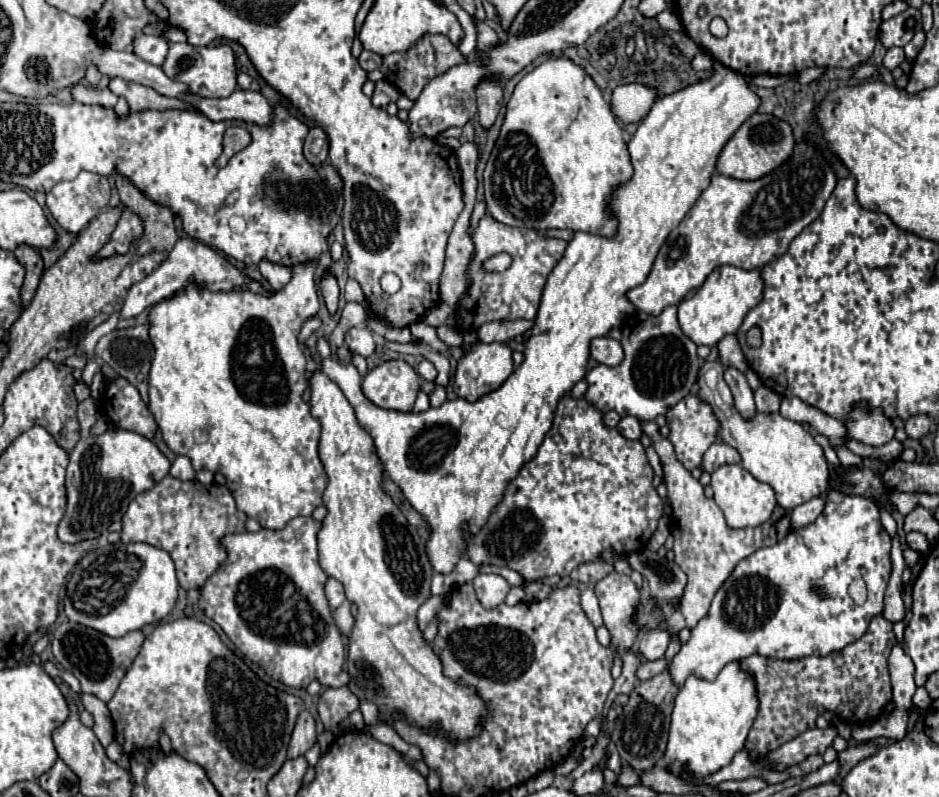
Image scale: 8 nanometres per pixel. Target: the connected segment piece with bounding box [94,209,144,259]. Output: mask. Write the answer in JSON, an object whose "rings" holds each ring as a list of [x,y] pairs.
{"rings":[[[122,211],[112,235],[110,235],[110,241],[102,245],[102,249],[94,255],[96,259],[104,259],[104,257],[112,257],[112,255],[124,255],[128,249],[130,249],[130,243],[140,239],[144,233],[144,225],[142,225],[142,219],[132,213],[132,211]]]}

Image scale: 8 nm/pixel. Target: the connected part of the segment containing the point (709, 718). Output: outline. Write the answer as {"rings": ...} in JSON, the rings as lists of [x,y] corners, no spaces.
{"rings":[[[738,661],[728,663],[714,681],[690,675],[676,695],[664,753],[666,767],[684,779],[702,779],[720,771],[744,747],[756,711],[758,697],[752,675],[742,671]]]}

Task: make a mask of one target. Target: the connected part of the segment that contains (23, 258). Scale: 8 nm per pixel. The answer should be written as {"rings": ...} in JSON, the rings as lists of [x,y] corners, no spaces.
{"rings":[[[26,245],[18,247],[14,251],[14,257],[26,269],[26,279],[24,279],[24,285],[22,285],[22,307],[28,307],[32,303],[36,287],[40,283],[40,277],[42,277],[42,271],[44,271],[44,263],[40,259],[40,253],[36,249],[32,249],[32,247],[26,247]]]}

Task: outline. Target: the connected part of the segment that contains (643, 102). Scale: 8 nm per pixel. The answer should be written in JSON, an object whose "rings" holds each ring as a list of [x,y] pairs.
{"rings":[[[640,83],[622,85],[612,93],[612,111],[616,117],[620,117],[620,121],[636,123],[648,115],[654,99],[656,91],[650,87],[644,87]]]}

